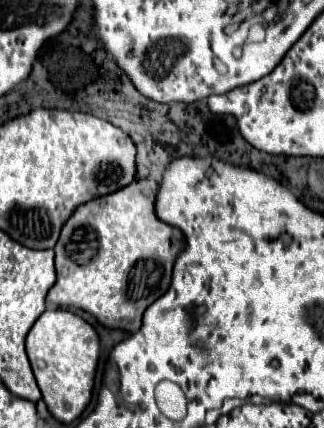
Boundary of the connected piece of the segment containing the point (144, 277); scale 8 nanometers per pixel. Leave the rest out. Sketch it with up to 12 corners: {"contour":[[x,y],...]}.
{"contour":[[144,178],[78,206],[46,300],[136,332],[182,232]]}

